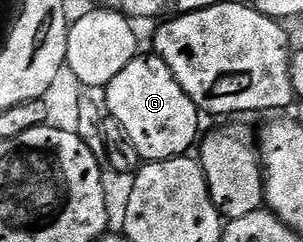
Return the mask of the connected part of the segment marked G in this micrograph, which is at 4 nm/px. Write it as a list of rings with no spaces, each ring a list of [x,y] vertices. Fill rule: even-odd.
[[[137,55],[103,90],[102,96],[109,118],[122,123],[122,131],[130,135],[134,151],[138,151],[141,162],[165,161],[185,156],[188,149],[197,144],[202,114],[196,104],[182,91],[178,79],[166,67],[161,57]]]

